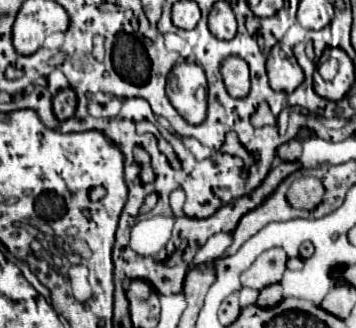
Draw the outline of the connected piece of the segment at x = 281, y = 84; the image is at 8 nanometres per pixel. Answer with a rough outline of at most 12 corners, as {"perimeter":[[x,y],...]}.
{"perimeter":[[277,43],[267,57],[273,91],[291,93],[303,81],[295,55]]}

